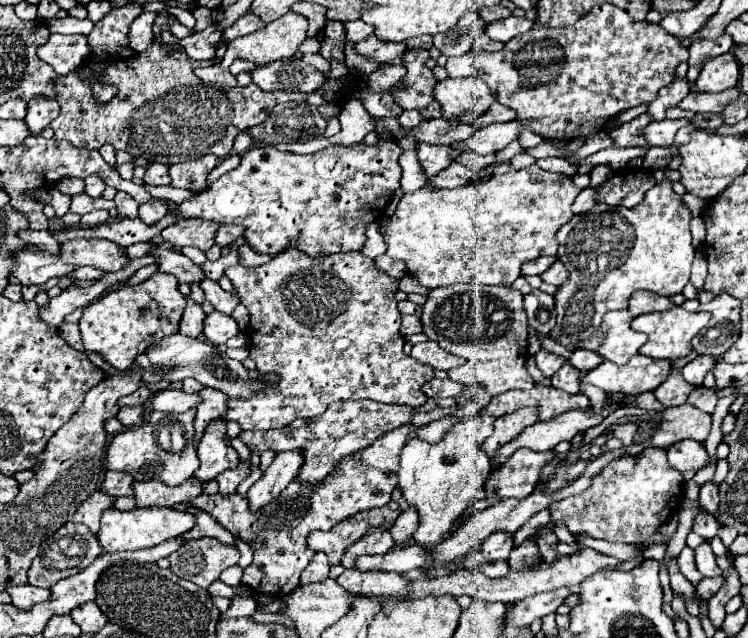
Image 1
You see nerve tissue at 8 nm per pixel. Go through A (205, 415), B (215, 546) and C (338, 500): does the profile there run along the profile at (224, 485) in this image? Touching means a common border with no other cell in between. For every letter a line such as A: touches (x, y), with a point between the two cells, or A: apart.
A: apart
B: apart
C: touches (226, 494)

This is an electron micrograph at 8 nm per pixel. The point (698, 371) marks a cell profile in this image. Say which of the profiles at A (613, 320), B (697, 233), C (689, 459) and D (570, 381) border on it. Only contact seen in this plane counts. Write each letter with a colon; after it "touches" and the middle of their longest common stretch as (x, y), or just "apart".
A: apart
B: apart
C: apart
D: apart

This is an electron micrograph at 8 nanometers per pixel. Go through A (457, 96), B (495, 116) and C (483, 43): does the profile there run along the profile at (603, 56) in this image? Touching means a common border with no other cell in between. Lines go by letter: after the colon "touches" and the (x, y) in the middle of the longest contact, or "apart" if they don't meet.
A: touches (481, 80)
B: touches (508, 107)
C: touches (488, 50)

